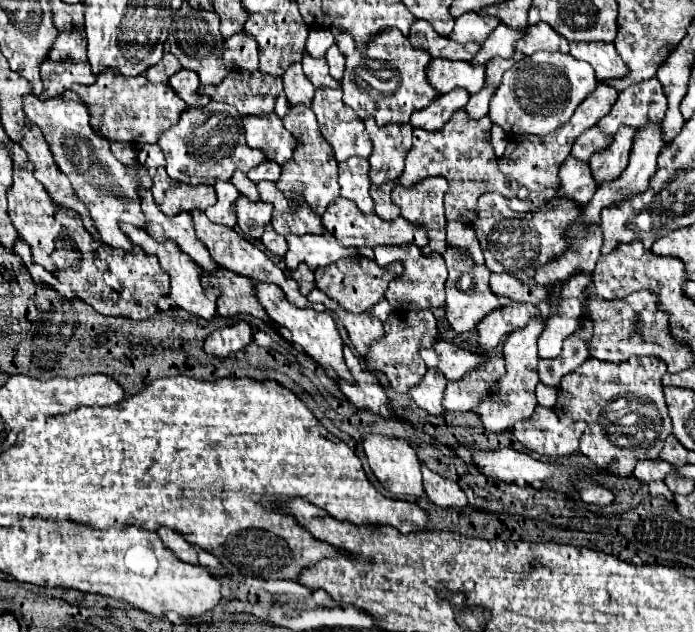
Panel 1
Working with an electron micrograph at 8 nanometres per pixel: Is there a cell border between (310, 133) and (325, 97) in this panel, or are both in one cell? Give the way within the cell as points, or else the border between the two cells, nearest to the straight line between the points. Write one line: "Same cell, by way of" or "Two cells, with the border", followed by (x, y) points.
Two cells, with the border (311, 108), (316, 115), (320, 132), (330, 143), (330, 146), (332, 146), (336, 160), (339, 163)

